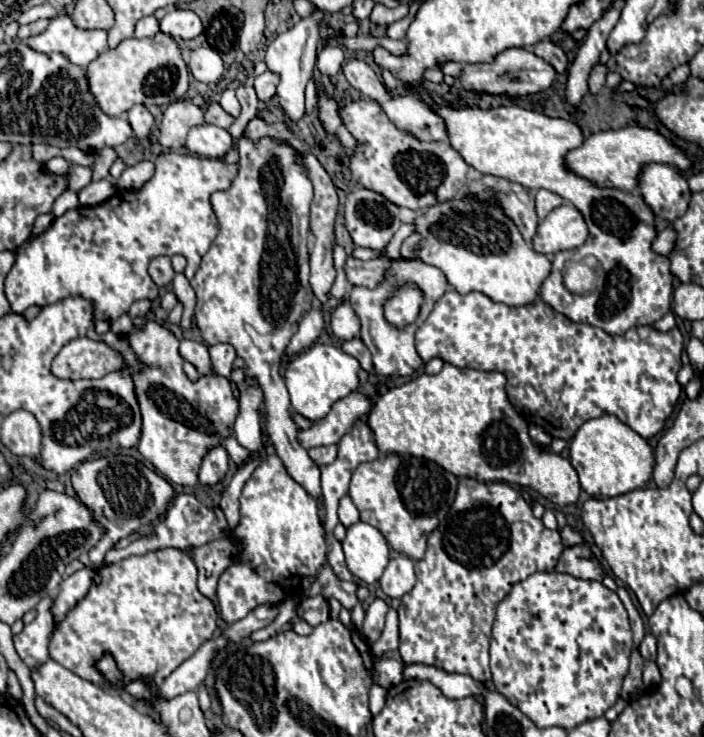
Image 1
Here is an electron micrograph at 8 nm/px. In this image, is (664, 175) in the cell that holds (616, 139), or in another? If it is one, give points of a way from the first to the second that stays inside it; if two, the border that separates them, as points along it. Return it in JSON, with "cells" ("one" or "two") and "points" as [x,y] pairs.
{"cells":"two","points":[[637,192],[637,179],[640,170],[646,164],[669,164],[670,166],[673,166],[675,169],[679,169],[679,171],[681,171]]}

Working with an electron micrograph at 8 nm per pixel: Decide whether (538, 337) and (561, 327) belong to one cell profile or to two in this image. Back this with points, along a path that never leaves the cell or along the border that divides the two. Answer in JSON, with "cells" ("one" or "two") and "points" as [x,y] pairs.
{"cells":"one","points":[[557,334]]}

